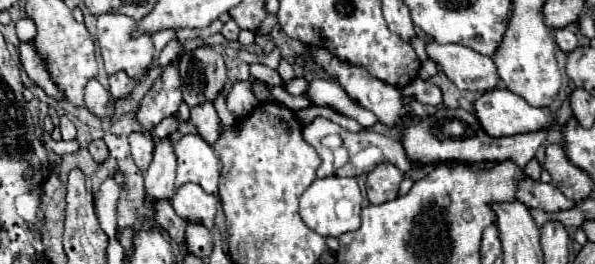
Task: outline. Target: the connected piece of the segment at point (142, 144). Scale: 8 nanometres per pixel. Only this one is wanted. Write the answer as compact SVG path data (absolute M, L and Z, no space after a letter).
M130 134L130 146L132 146L132 158L134 158L136 166L144 172L152 162L154 140L146 134Z

